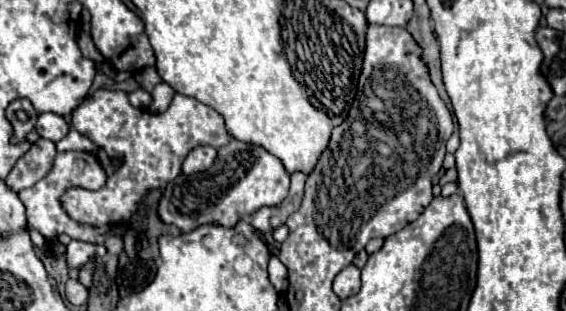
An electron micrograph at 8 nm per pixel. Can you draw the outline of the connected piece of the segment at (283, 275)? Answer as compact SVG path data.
M271 257L269 259L269 281L273 283L273 287L279 293L285 293L289 287L289 275L287 275L287 267L279 261L279 257Z

